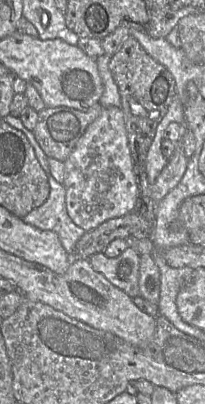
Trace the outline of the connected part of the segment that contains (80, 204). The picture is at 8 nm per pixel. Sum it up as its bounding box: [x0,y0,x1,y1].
[63,107,139,232]

